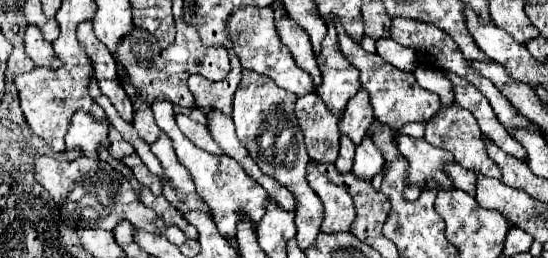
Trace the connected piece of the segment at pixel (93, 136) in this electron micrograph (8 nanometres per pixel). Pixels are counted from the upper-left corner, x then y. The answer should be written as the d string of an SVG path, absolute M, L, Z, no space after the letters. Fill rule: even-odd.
M75 112L69 132L65 136L67 150L81 150L89 158L97 158L99 146L109 146L105 122L95 122L87 112Z

